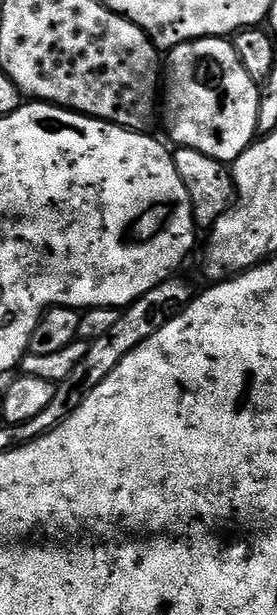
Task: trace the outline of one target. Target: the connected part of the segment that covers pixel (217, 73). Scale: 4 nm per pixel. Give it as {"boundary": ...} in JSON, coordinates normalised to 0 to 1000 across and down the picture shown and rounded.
{"boundary":[[[744,60],[722,65],[686,67],[679,70],[653,72],[650,75],[617,80],[610,83],[606,98],[592,101],[592,184],[585,189],[585,202],[599,205],[610,224],[632,233],[639,239],[679,241],[700,244],[722,244],[729,250],[744,250],[755,255],[780,257],[812,267],[838,267],[859,260],[866,250],[881,247],[895,239],[913,234],[931,210],[935,192],[935,159],[942,156],[942,141],[913,133],[899,125],[895,117],[881,112],[881,107],[866,102],[866,94],[852,89],[852,81],[841,70],[816,62],[798,60]]]}

